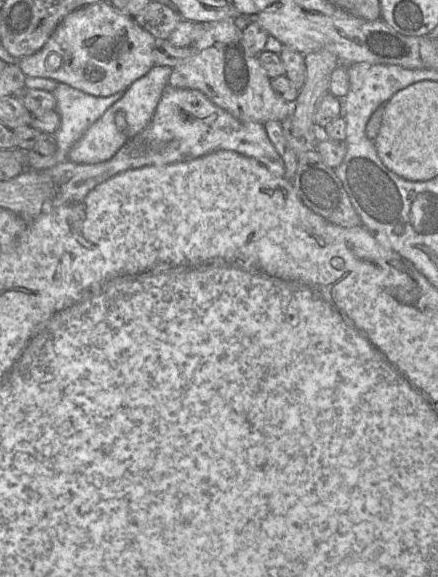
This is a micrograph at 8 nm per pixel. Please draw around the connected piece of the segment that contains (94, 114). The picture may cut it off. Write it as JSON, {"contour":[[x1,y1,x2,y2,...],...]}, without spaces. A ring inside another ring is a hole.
{"contour":[[58,82,56,89,52,91,52,93,56,99,55,111,60,116,60,126,54,134,57,150,50,156,38,154,33,150,27,151,27,169,38,171,45,170,59,163,69,161,68,154,72,146,84,135,86,130,106,112,109,107,123,97,125,91,120,91,107,97,100,97,87,94,79,89,69,86,66,83]]}

